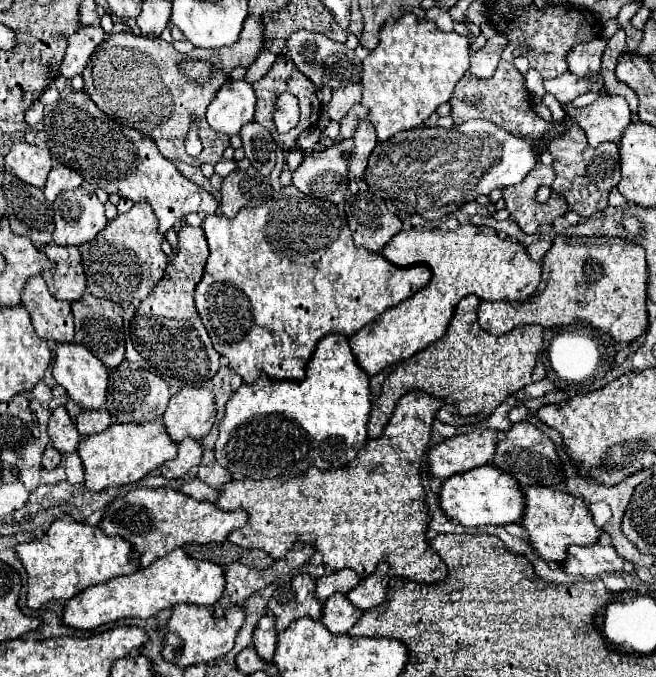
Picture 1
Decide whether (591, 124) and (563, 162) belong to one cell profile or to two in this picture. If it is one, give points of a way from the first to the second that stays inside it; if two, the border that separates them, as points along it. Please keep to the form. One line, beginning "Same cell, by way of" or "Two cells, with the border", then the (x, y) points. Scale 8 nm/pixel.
Two cells, with the border (576, 124), (586, 133), (590, 146), (596, 147), (607, 141), (618, 143)

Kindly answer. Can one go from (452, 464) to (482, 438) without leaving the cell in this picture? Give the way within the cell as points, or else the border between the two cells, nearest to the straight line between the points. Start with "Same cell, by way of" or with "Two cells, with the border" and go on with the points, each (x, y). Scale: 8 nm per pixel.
Same cell, by way of (459, 461)

